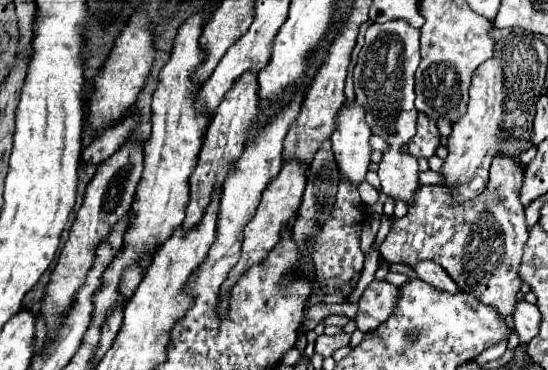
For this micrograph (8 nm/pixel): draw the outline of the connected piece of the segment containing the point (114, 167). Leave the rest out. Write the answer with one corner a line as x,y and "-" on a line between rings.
125,144
99,166
95,178
89,182
83,206
77,212
77,220
75,220
75,224
69,232
69,240
67,240
67,244
65,244
61,256
59,256
59,262
53,270
53,274
51,274
47,294
41,300
41,314
47,320
49,336
53,336
57,332
63,312
71,306
71,302
75,300
77,288
85,282
85,276
87,276
89,268
93,266
93,256
95,256
97,244
103,242
109,236
111,228
131,208
133,198
135,198
135,188
141,180
141,172
143,172
143,146

